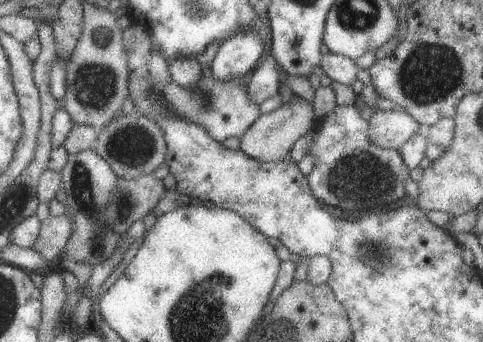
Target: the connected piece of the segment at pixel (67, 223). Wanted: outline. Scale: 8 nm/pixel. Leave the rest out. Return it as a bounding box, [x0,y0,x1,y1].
[33,213,72,260]

